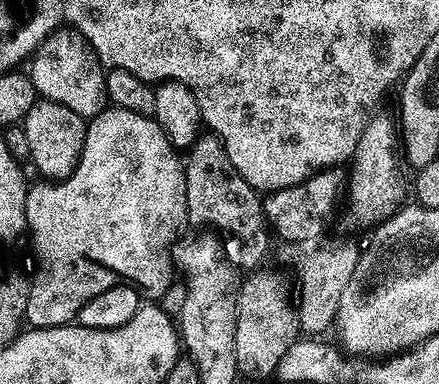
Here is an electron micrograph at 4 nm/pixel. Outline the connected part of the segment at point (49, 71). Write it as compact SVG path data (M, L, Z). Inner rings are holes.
M63 28L53 30L39 44L33 54L34 59L28 68L28 74L41 98L65 105L72 109L72 113L89 121L105 111L108 106L106 71L89 42L75 29Z

